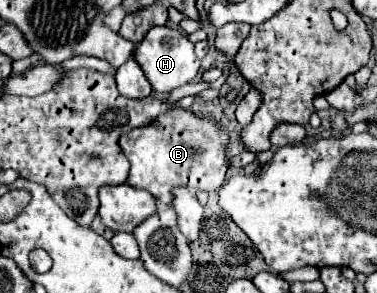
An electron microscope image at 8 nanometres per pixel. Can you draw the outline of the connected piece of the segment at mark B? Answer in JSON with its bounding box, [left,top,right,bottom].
[119,109,229,205]

